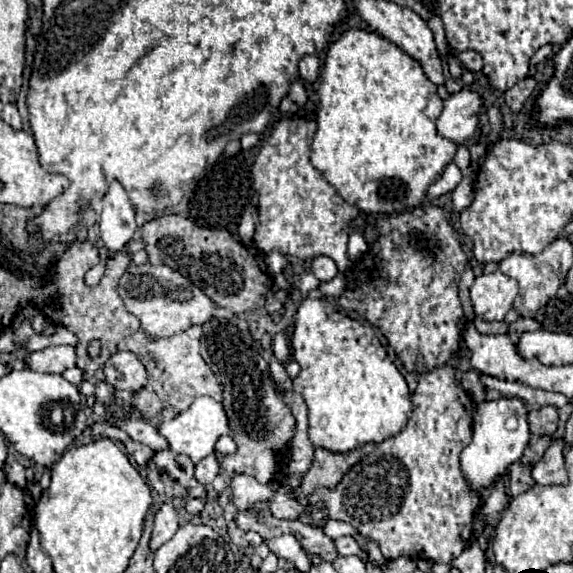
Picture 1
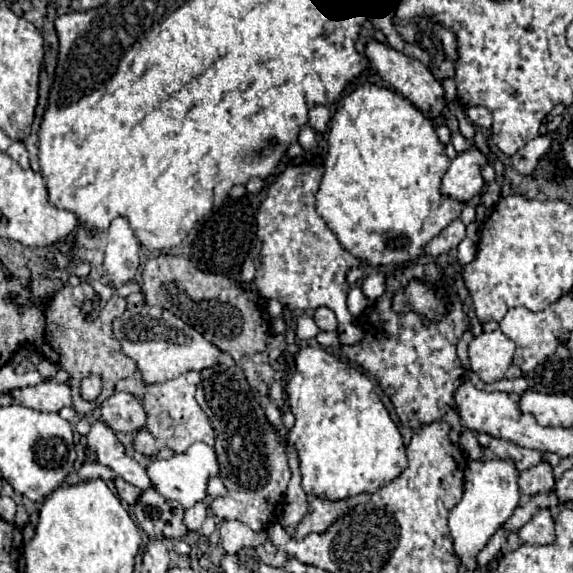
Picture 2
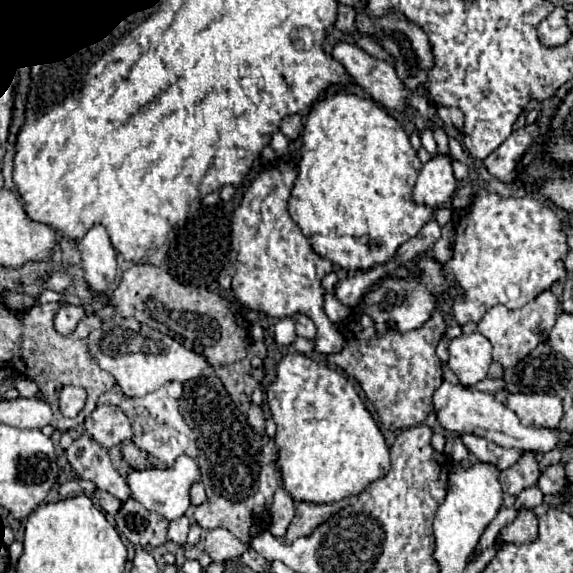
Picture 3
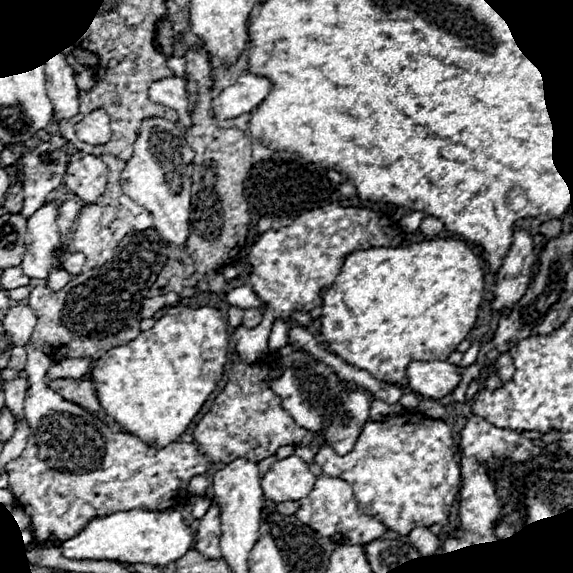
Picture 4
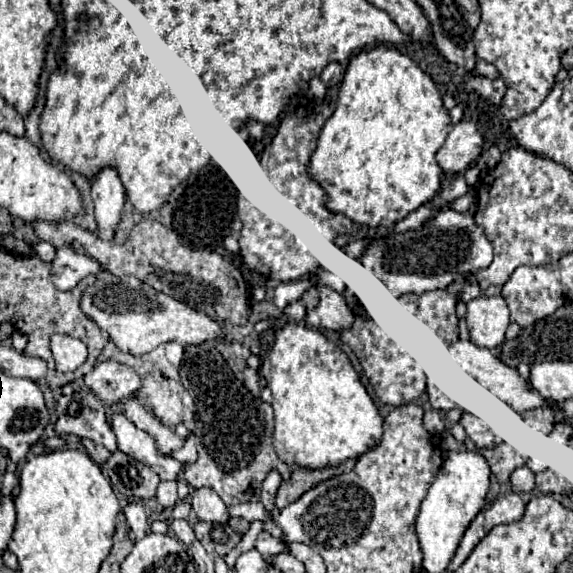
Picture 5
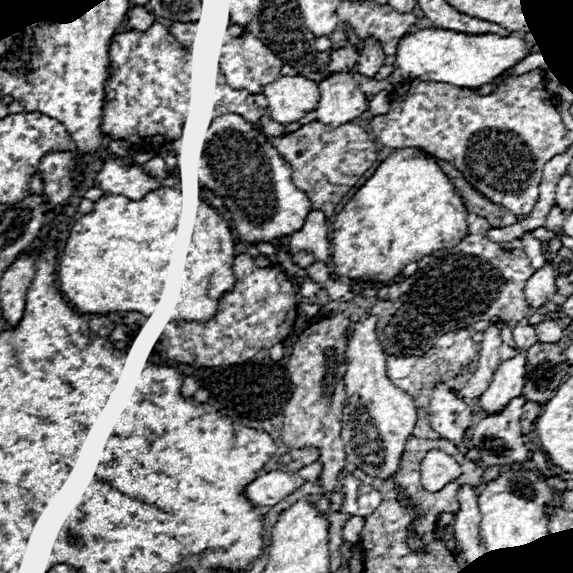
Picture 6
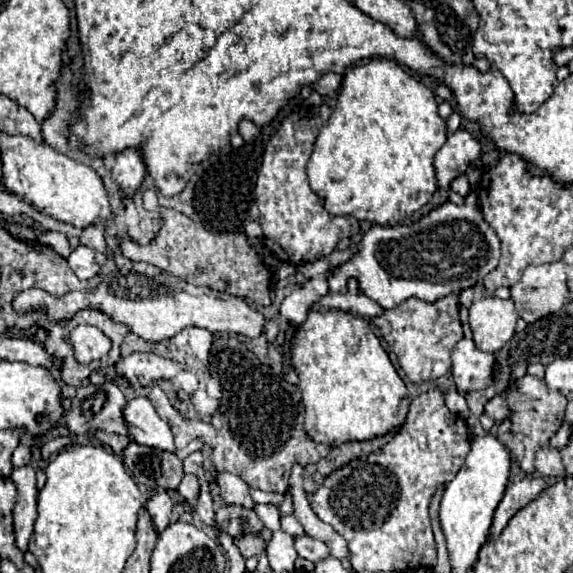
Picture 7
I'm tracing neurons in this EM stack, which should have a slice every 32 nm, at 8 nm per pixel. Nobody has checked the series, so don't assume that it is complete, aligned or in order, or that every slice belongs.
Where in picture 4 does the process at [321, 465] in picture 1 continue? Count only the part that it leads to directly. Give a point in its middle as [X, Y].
[82, 392]

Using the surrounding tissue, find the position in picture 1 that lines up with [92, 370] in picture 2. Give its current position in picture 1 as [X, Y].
[94, 331]

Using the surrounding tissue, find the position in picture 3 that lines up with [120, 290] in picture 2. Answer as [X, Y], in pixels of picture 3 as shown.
[98, 304]

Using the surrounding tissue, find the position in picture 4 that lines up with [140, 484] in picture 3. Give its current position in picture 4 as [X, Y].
[44, 226]

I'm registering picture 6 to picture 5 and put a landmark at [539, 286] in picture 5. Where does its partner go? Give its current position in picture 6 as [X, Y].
[240, 61]

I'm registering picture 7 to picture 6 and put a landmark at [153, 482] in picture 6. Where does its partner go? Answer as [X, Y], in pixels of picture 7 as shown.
[172, 68]

